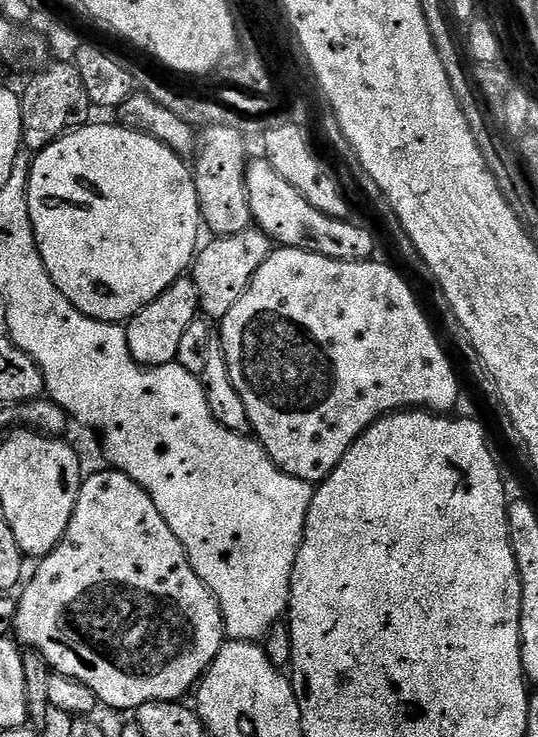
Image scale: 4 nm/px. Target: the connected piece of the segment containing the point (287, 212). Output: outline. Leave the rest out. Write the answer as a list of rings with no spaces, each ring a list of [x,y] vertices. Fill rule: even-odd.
[[[267,158],[253,159],[248,166],[246,184],[252,219],[261,232],[265,232],[277,245],[286,248],[301,248],[326,258],[334,258],[342,262],[358,262],[371,260],[376,248],[376,240],[360,224],[351,224],[351,219],[339,220],[333,216],[322,214],[322,210],[310,206],[274,166],[270,166]]]

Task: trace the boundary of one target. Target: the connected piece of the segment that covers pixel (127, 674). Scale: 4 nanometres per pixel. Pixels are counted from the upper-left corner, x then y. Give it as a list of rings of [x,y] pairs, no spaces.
[[[115,470],[96,472],[85,479],[80,486],[80,497],[74,506],[74,514],[70,518],[70,526],[66,526],[66,534],[62,534],[62,542],[49,556],[43,557],[36,568],[36,573],[23,585],[24,593],[18,596],[16,605],[16,626],[14,636],[25,649],[37,651],[48,663],[51,671],[58,676],[65,676],[71,680],[82,682],[82,686],[90,686],[94,690],[97,701],[108,708],[129,708],[135,710],[144,704],[171,700],[180,702],[184,695],[191,693],[204,679],[204,673],[214,662],[220,647],[226,643],[224,619],[222,610],[214,598],[214,594],[198,578],[194,566],[190,566],[186,550],[178,538],[174,538],[174,530],[166,526],[166,518],[158,514],[158,506],[154,506],[154,498],[134,478]]]

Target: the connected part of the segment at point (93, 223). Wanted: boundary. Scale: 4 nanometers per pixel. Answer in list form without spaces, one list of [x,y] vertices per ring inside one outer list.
[[[89,122],[82,128],[68,132],[61,140],[55,140],[50,146],[35,153],[28,179],[28,201],[30,202],[30,222],[34,226],[34,238],[38,242],[38,250],[42,254],[42,262],[46,262],[46,270],[50,278],[54,278],[54,286],[70,298],[70,302],[82,314],[95,320],[118,324],[127,322],[138,315],[154,298],[158,298],[168,287],[181,279],[191,269],[196,258],[198,245],[201,243],[202,221],[200,218],[200,203],[196,189],[196,177],[193,169],[186,165],[185,157],[170,150],[166,144],[158,142],[141,132],[135,132],[124,127],[119,122],[113,124],[96,124]]]

